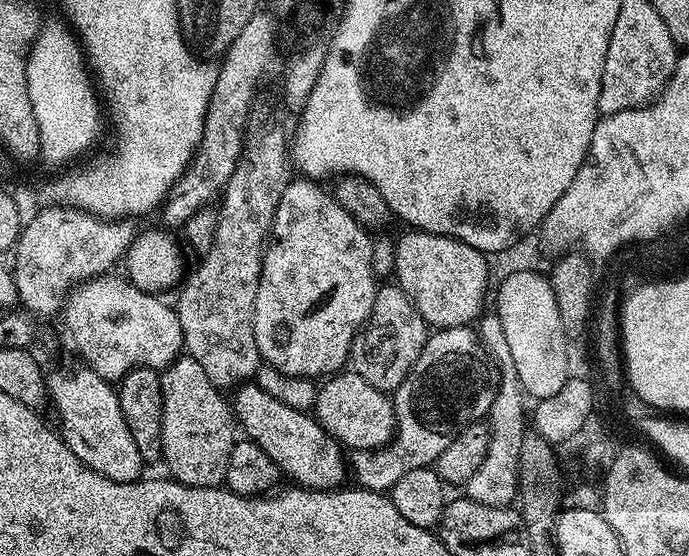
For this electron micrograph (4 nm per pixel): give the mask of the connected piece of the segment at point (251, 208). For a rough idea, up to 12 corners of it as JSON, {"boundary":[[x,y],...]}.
{"boundary":[[253,111],[214,242],[174,300],[184,352],[221,390],[261,367],[264,246],[290,136]]}

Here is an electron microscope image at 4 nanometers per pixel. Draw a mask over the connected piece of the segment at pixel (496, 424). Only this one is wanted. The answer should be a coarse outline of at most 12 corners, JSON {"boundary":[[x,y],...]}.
{"boundary":[[495,314],[478,335],[500,377],[488,449],[462,492],[507,508],[520,486],[526,396]]}

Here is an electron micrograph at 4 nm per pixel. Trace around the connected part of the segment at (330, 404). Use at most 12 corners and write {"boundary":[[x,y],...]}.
{"boundary":[[351,370],[317,389],[319,424],[352,452],[396,433],[391,397]]}

